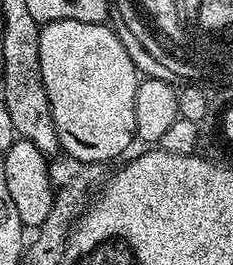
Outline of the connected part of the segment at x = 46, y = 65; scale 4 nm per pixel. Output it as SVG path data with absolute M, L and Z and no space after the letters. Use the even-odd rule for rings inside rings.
M51 21L50 23L44 24L41 27L41 32L39 33L39 69L43 73L43 85L47 89L47 101L51 105L51 117L55 121L55 129L57 130L57 141L62 152L66 151L73 159L78 159L81 165L93 165L89 163L105 163L108 159L120 160L125 150L128 149L132 143L135 143L135 136L137 130L135 129L135 93L137 92L137 84L139 82L139 72L137 67L132 63L131 57L128 56L127 49L123 47L120 43L119 37L113 31L112 26L106 25L105 23L88 23L87 21Z

